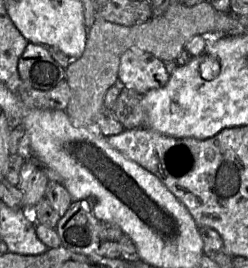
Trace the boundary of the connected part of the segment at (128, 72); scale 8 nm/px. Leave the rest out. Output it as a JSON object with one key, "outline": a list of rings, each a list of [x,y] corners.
{"outline":[[[129,49],[120,58],[118,80],[139,94],[164,87],[169,78],[165,62],[149,52]]]}

